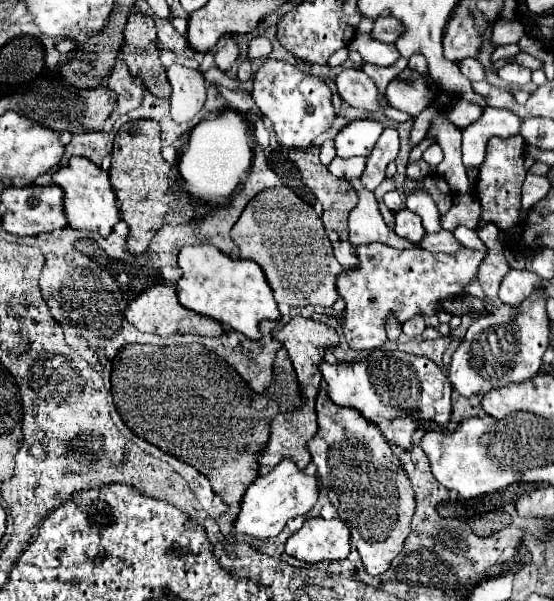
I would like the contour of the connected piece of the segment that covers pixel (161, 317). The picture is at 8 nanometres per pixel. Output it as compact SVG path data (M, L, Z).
M157 283L149 289L145 289L135 301L131 301L125 309L125 317L131 325L135 325L139 331L145 333L157 333L157 335L173 335L173 333L195 333L205 337L219 337L223 335L221 323L213 323L213 319L205 319L203 315L193 315L191 311L185 311L181 303L177 303L177 295L173 295L175 283Z

